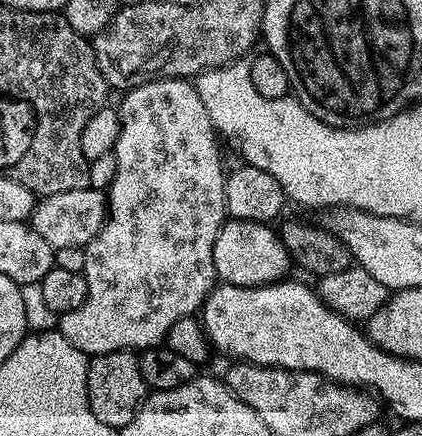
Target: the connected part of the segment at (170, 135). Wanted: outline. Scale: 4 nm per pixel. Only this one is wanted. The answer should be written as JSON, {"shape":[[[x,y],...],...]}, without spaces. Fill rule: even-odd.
{"shape":[[[154,78],[151,82],[143,82],[140,86],[134,86],[132,90],[124,91],[125,98],[119,105],[121,115],[121,131],[117,141],[117,175],[109,185],[107,191],[107,210],[113,215],[113,254],[105,258],[105,270],[93,270],[93,274],[85,277],[89,285],[87,300],[75,312],[67,312],[69,318],[60,315],[59,332],[79,352],[87,355],[106,354],[107,352],[119,352],[120,350],[131,350],[140,352],[160,346],[166,341],[171,332],[171,324],[175,320],[196,315],[201,307],[205,305],[205,299],[218,285],[219,279],[215,272],[215,236],[219,236],[221,223],[226,217],[225,212],[225,175],[227,166],[221,163],[221,146],[217,130],[211,124],[211,116],[207,116],[207,108],[199,96],[196,85],[188,78]]]}

